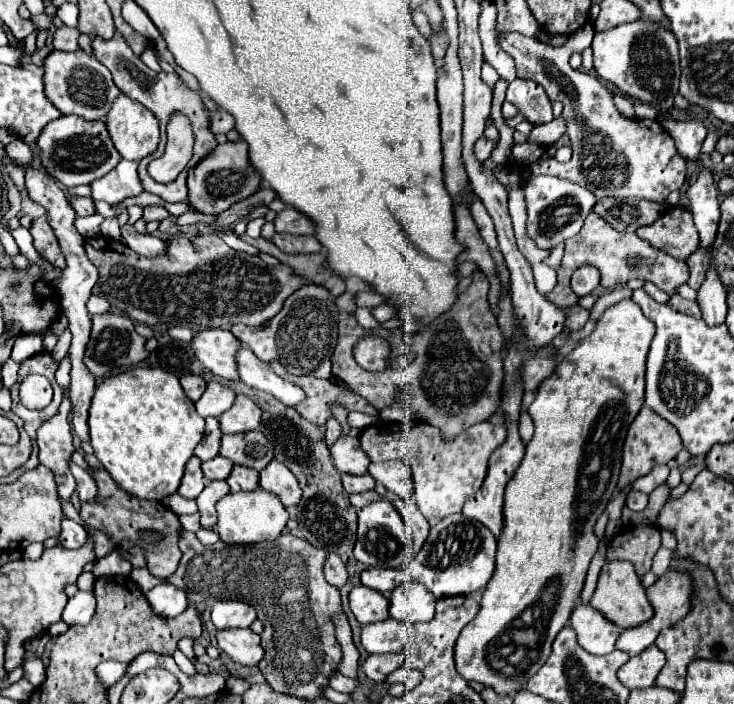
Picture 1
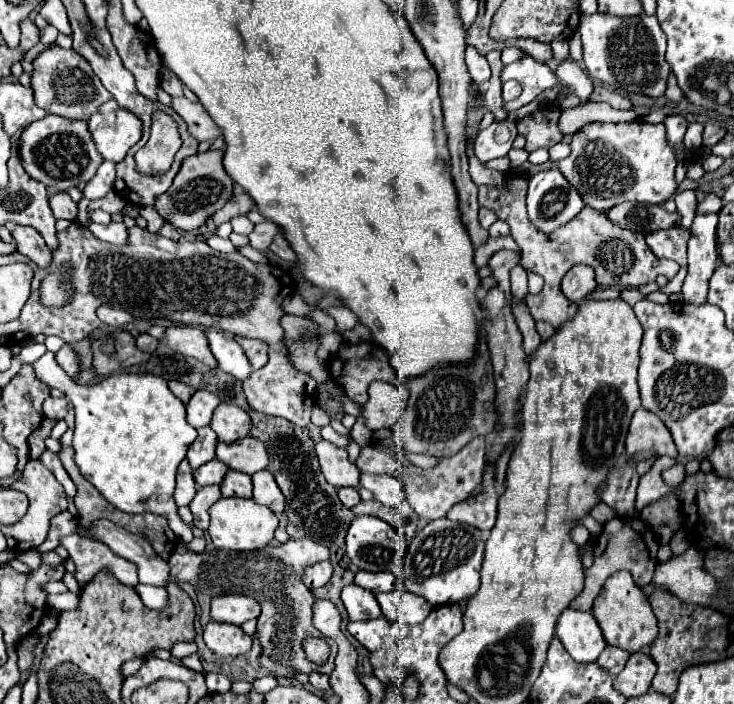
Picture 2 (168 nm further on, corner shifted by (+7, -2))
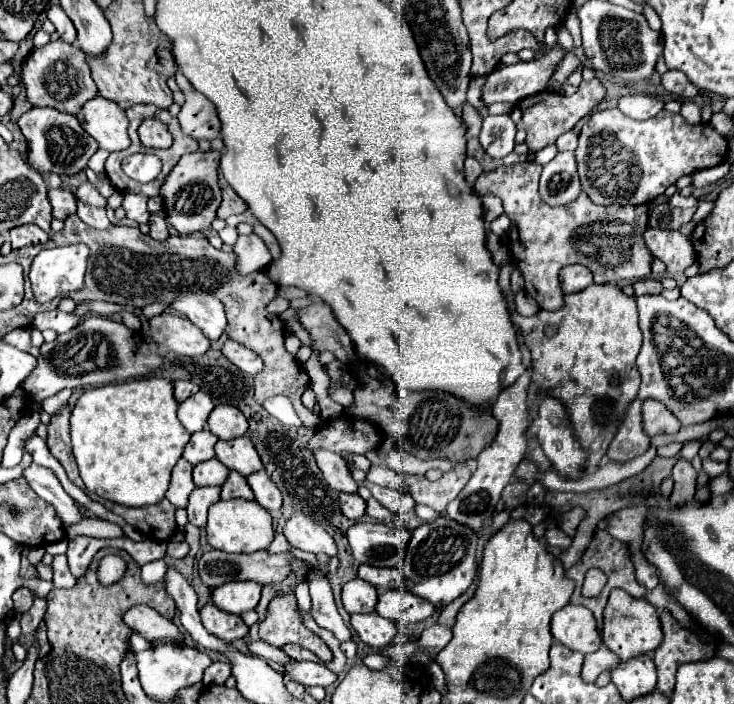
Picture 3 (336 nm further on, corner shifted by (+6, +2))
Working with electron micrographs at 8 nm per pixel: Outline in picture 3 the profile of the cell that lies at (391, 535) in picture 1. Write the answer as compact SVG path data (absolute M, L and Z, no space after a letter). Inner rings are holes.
M356 522L348 530L348 542L354 558L360 564L370 566L402 568L408 540L408 530L402 532L380 522Z

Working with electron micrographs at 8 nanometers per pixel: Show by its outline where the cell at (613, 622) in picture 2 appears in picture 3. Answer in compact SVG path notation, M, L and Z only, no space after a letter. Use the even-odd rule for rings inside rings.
M612 590L604 608L604 644L620 658L630 660L652 652L662 642L662 628L658 610L644 598L632 598L622 590Z

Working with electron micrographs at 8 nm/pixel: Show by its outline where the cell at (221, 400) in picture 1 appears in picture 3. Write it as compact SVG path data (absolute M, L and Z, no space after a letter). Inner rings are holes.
M196 392L194 396L190 396L188 400L184 400L178 406L178 420L190 434L194 434L206 426L206 420L208 420L212 408L214 408L214 404L212 404L210 396L204 392Z

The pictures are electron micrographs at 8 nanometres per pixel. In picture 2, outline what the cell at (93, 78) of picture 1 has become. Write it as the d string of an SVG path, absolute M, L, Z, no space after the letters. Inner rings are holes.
M59 46L43 50L33 60L31 88L35 90L35 104L39 108L73 120L89 120L97 112L97 108L111 98L109 90L91 70L89 62L83 60L83 56L75 50L65 50Z

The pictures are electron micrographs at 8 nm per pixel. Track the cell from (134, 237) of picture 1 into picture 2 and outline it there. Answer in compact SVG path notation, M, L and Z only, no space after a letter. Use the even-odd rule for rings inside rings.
M91 222L87 228L89 228L99 240L105 240L105 242L111 242L111 244L117 244L117 246L125 246L125 244L127 244L127 238L129 238L127 226L125 226L123 222L111 222L111 224L107 224L107 226Z

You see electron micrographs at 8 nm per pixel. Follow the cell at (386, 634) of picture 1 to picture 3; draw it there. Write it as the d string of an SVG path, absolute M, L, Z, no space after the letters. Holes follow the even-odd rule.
M372 612L372 614L352 614L350 624L358 632L360 640L364 644L372 646L372 648L384 648L396 636L394 622L378 616L376 612Z

